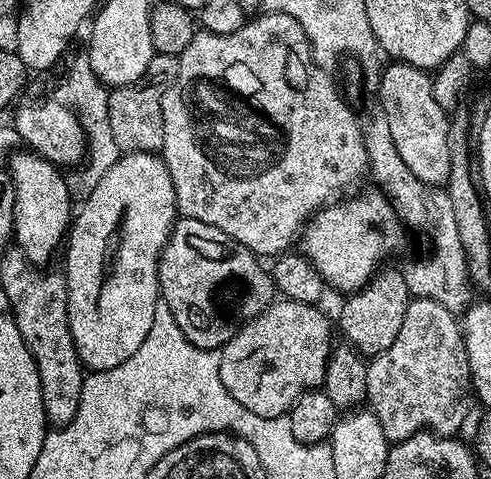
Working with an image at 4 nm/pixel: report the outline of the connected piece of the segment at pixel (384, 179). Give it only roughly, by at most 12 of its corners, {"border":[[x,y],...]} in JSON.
{"border":[[389,117],[361,126],[370,176],[431,252],[402,268],[414,298],[466,312],[465,249],[446,190],[413,177]]}

